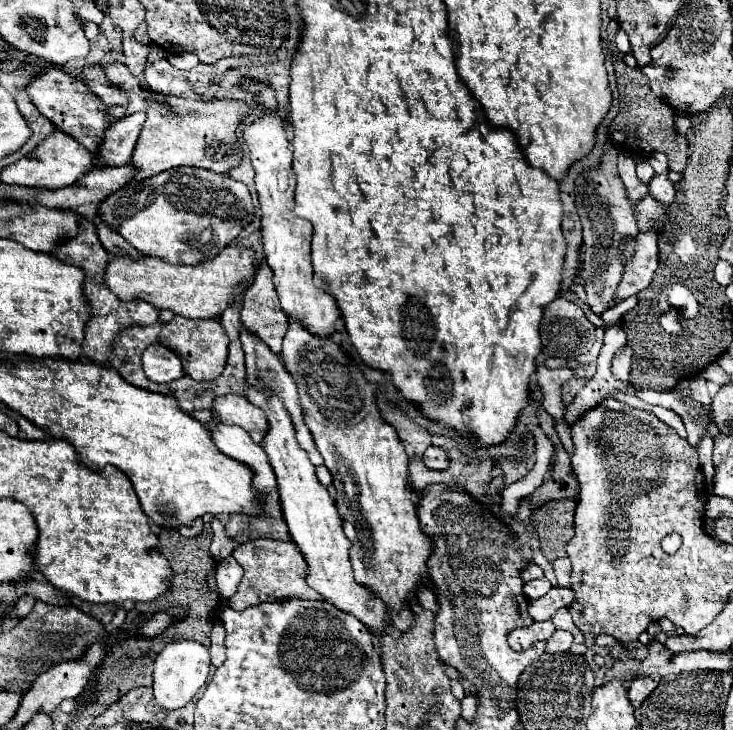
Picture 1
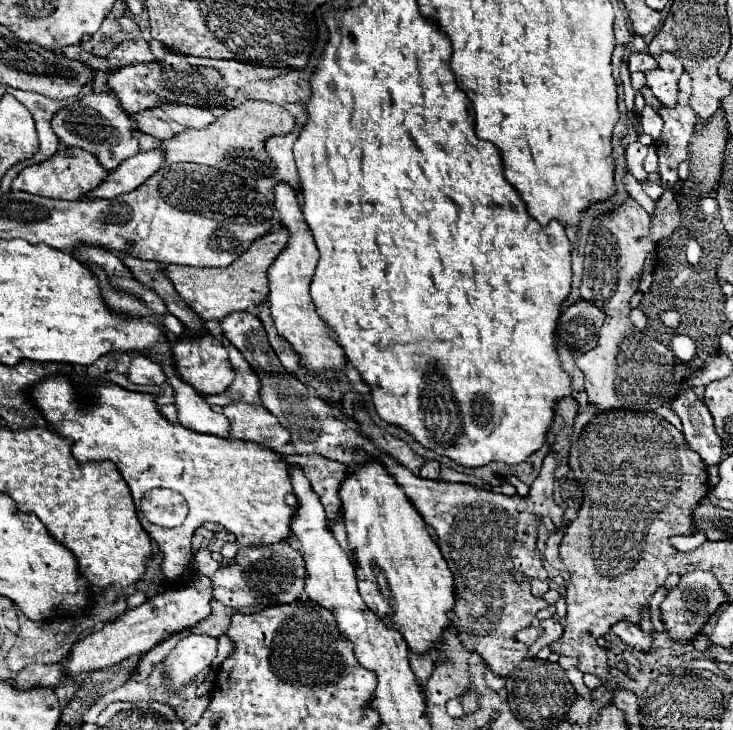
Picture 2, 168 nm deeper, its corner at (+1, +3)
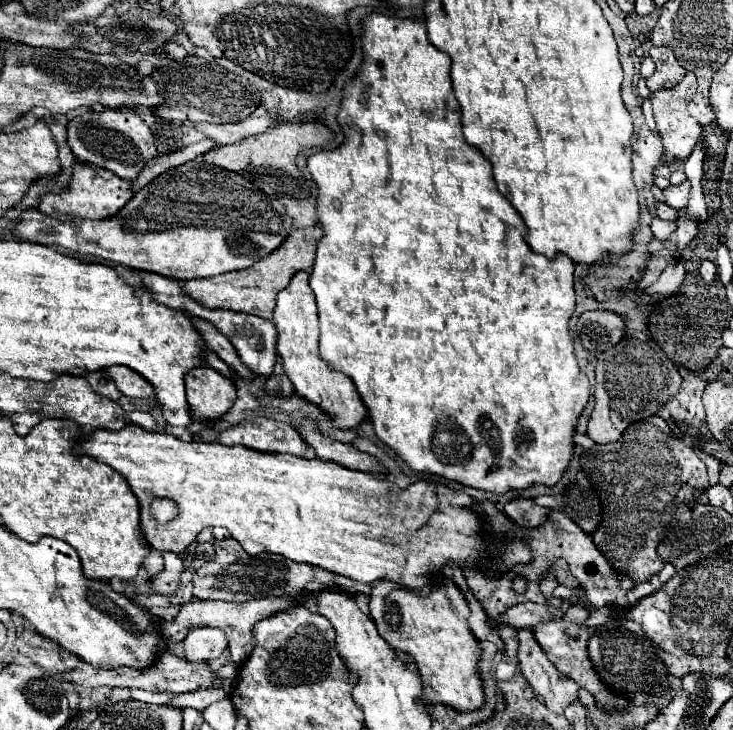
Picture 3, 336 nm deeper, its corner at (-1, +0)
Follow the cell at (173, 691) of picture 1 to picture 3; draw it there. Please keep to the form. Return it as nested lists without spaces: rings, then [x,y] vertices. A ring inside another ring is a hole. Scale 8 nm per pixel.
[[[203,627],[197,631],[191,631],[183,639],[183,655],[187,661],[207,661],[211,663],[217,659],[227,647],[227,637],[221,629]]]

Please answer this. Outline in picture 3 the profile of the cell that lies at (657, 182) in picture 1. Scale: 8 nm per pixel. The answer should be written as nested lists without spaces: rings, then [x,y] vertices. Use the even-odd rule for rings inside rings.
[[[687,71],[687,75],[673,89],[651,93],[655,123],[657,123],[659,135],[663,139],[663,161],[667,165],[671,165],[671,163],[683,163],[691,155],[695,143],[701,137],[701,125],[687,111],[687,105],[689,105],[691,97],[693,97],[695,89],[697,89],[697,79],[695,79],[695,75],[691,71]]]

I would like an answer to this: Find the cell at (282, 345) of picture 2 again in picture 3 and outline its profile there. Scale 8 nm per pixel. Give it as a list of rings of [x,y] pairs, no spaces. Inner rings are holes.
[[[277,355],[277,361],[275,361],[275,369],[273,369],[273,375],[269,377],[269,389],[273,389],[273,393],[293,393],[293,383],[289,381],[283,365],[281,365],[281,357]]]

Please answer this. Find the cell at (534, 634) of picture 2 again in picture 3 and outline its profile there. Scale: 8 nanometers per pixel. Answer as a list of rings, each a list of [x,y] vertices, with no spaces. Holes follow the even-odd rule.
[[[531,627],[519,629],[519,667],[553,713],[565,711],[565,707],[577,699],[579,685],[559,679],[557,669],[541,651]]]

